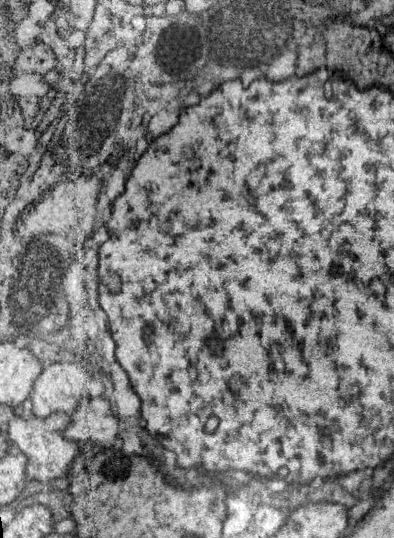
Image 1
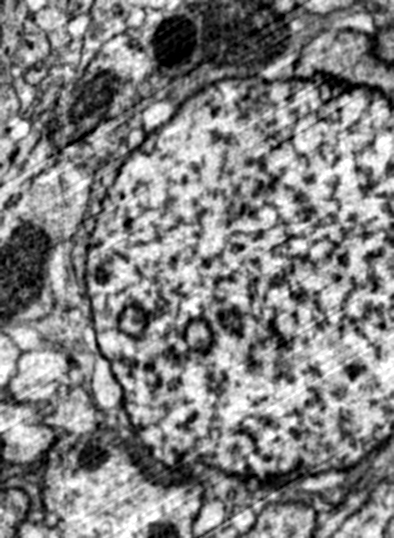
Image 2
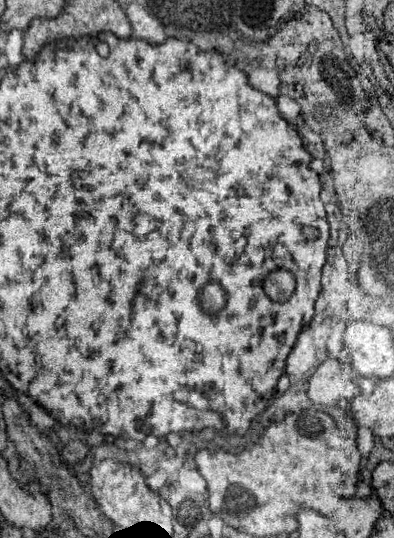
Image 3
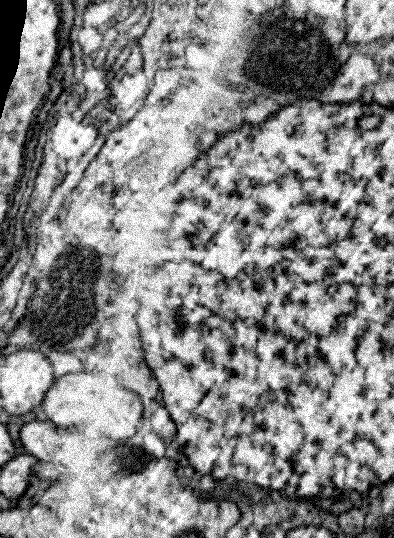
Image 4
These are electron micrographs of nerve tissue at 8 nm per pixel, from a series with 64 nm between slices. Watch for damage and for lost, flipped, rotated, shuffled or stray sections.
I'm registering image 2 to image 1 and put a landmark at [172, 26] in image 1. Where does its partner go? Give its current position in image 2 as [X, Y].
[171, 19]

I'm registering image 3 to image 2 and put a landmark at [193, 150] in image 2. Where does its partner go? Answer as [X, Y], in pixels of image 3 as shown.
[231, 114]

